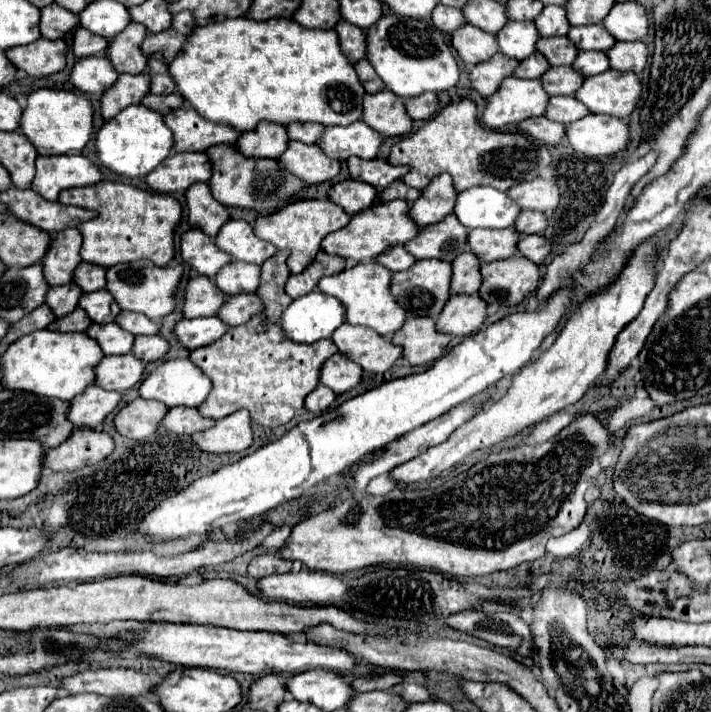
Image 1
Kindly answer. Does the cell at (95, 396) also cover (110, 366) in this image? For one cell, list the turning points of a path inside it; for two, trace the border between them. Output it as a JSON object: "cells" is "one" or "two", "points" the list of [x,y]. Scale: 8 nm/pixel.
{"cells":"two","points":[[95,383],[98,386],[104,388],[104,390],[121,392],[124,394]]}

